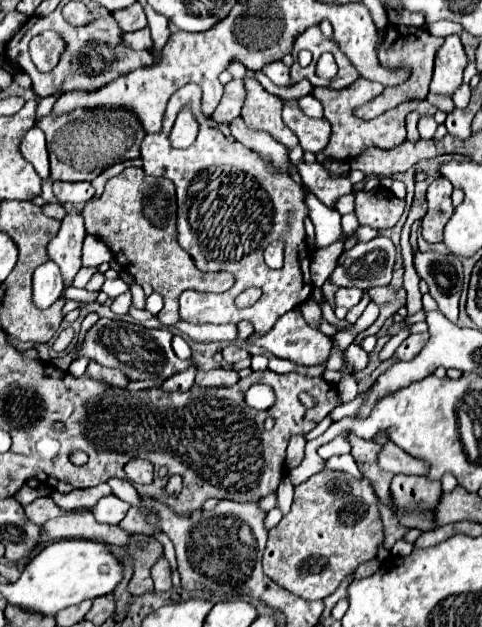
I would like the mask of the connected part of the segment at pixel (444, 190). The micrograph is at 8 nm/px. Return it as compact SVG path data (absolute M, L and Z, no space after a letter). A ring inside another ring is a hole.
M438 178L428 188L428 212L422 218L422 236L426 242L442 242L442 230L450 216L452 206L452 184L446 178Z

